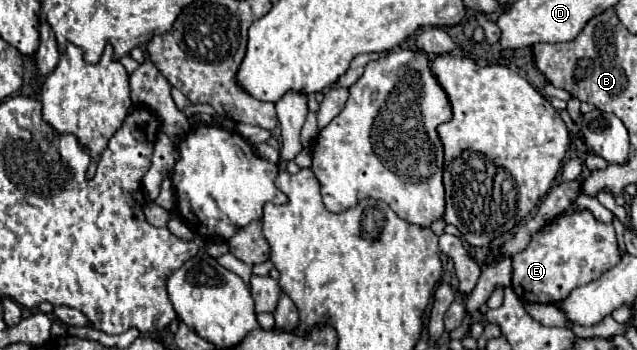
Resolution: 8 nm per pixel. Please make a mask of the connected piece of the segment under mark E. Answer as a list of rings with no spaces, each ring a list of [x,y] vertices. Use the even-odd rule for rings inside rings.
[[[571,204],[565,212],[537,230],[525,250],[513,256],[513,290],[523,302],[557,304],[575,288],[603,276],[603,272],[617,266],[619,260],[621,252],[617,248],[615,228],[595,220],[589,210],[579,212],[577,206]]]

